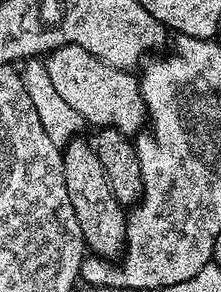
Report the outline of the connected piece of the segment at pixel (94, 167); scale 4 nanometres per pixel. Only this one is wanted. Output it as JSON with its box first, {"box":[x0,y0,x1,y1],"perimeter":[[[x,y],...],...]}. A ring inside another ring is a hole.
{"box":[62,139,128,258],"perimeter":[[[75,139],[67,142],[62,149],[62,162],[64,183],[68,183],[68,199],[72,199],[72,207],[76,211],[76,223],[80,223],[80,231],[86,240],[87,250],[96,257],[121,258],[122,251],[126,248],[128,213],[118,202],[116,195],[112,195],[112,187],[108,187],[104,167],[100,159],[96,159],[96,151],[89,140]]]}

